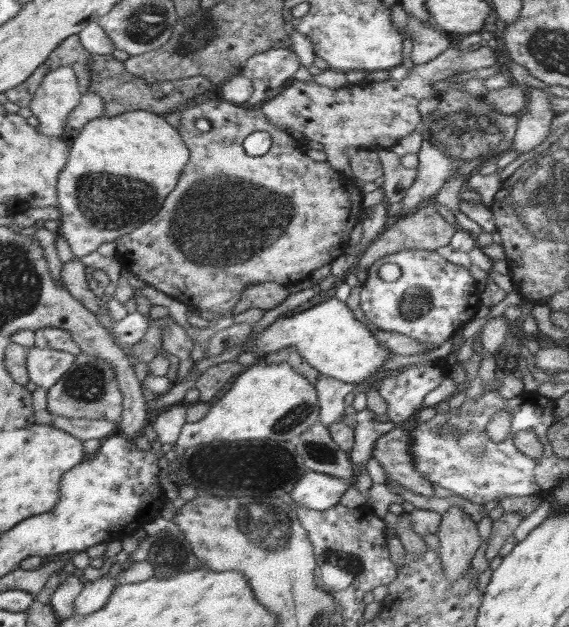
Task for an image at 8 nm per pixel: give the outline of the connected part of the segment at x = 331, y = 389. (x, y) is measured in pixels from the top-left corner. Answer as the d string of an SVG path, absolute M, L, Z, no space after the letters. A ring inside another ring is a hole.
M320 375L315 389L320 403L318 422L325 426L332 425L345 416L345 395L351 393L356 385Z

